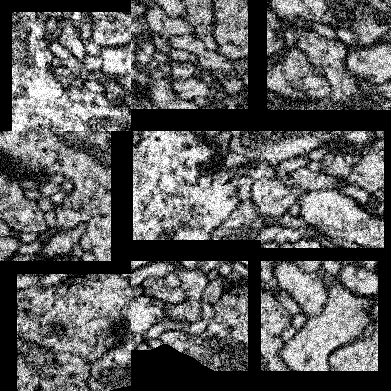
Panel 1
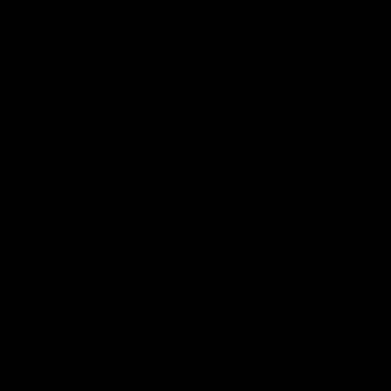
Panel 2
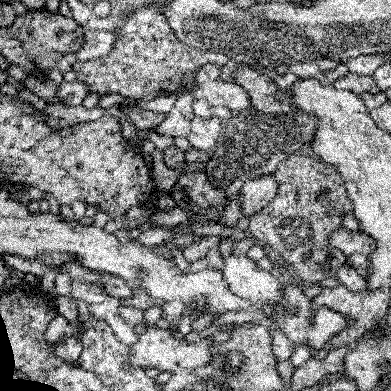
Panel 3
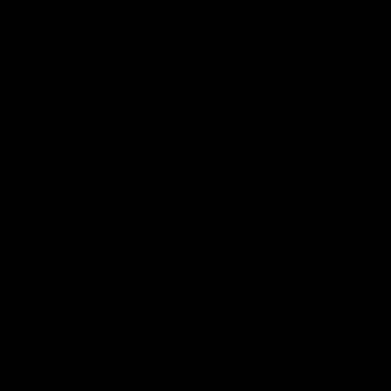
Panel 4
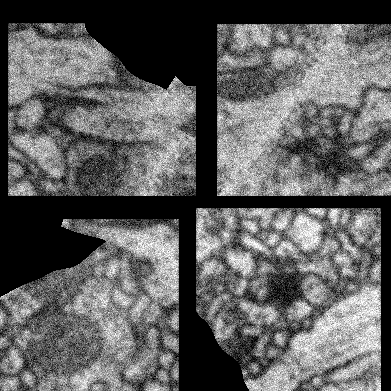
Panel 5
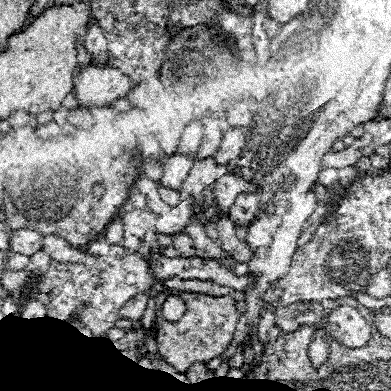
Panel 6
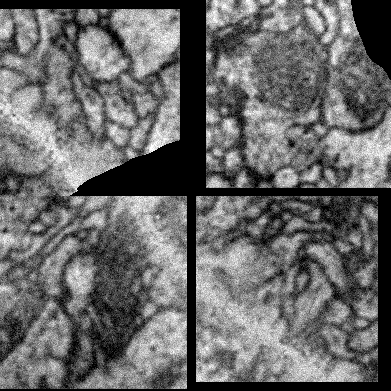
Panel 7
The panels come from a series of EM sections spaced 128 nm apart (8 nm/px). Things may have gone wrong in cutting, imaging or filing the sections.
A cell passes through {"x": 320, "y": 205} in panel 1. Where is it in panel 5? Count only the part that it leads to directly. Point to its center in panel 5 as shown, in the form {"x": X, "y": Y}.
{"x": 179, "y": 107}

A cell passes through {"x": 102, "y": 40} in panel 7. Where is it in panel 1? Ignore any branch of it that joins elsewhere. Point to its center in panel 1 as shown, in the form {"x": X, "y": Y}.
{"x": 264, "y": 199}

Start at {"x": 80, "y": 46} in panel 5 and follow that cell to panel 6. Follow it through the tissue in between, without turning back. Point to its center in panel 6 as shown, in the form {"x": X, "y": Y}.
{"x": 40, "y": 63}

